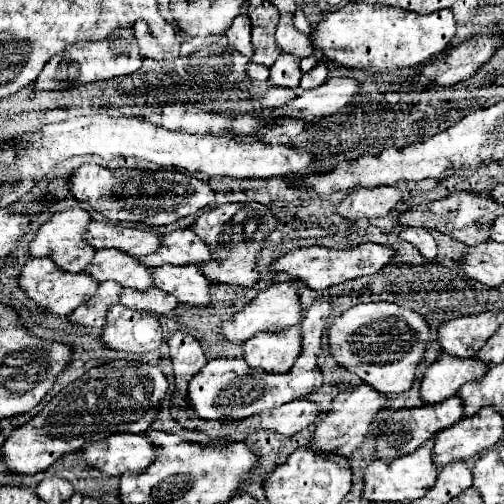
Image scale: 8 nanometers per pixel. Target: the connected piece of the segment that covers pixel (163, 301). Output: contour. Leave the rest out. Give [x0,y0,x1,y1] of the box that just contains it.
[120,286,176,314]

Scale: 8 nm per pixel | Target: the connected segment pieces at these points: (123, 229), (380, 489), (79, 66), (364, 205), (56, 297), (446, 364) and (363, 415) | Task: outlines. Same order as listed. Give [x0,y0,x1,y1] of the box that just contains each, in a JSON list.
[[84,220,162,256],[364,440,438,502],[34,34,142,90],[336,186,402,220],[18,258,100,316],[420,354,492,404],[310,384,384,456]]

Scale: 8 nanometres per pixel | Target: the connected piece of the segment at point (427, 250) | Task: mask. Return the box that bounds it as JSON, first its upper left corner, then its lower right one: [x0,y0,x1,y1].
[398,228,436,262]

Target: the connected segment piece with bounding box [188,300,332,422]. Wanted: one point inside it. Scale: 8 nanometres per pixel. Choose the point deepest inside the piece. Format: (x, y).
(227, 389)

